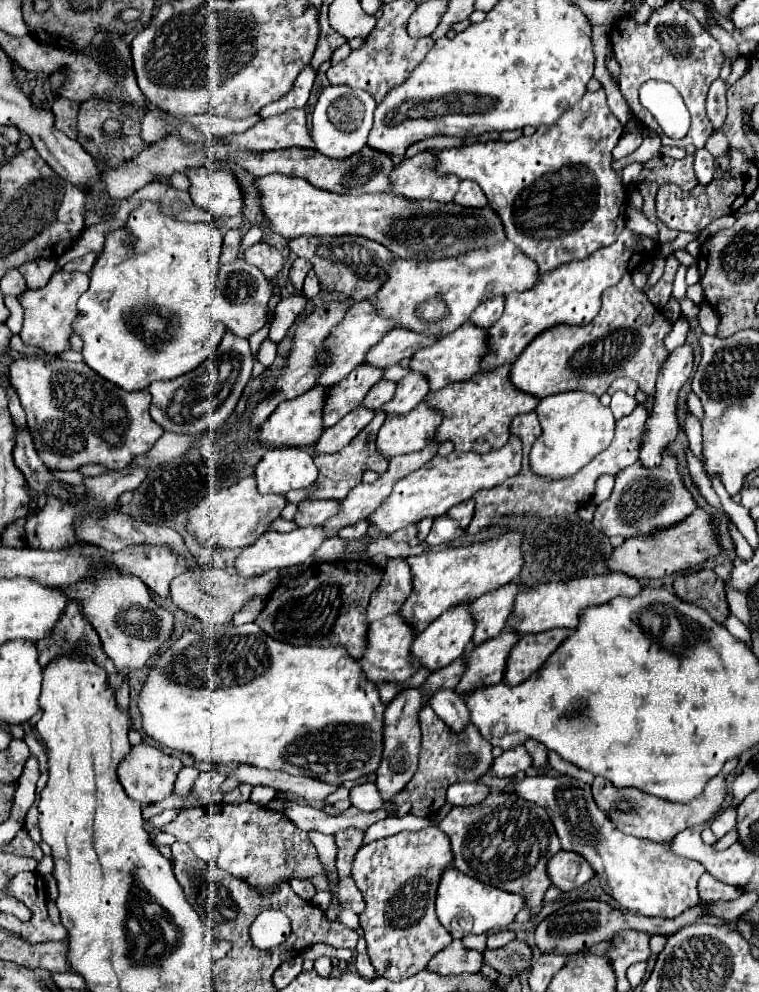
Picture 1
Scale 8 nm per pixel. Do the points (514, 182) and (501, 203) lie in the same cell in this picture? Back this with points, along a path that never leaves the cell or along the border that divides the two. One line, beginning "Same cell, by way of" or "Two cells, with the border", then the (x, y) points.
Same cell, by way of (511, 196)

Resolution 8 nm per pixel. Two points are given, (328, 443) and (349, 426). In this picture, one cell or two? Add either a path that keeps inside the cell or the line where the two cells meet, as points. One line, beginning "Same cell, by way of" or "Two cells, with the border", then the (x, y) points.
Same cell, by way of (344, 436)

